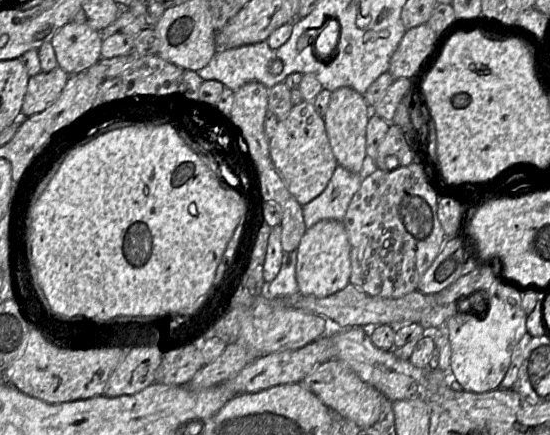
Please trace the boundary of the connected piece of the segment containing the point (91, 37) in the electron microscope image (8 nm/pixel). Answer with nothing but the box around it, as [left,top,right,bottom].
[51,20,101,75]

